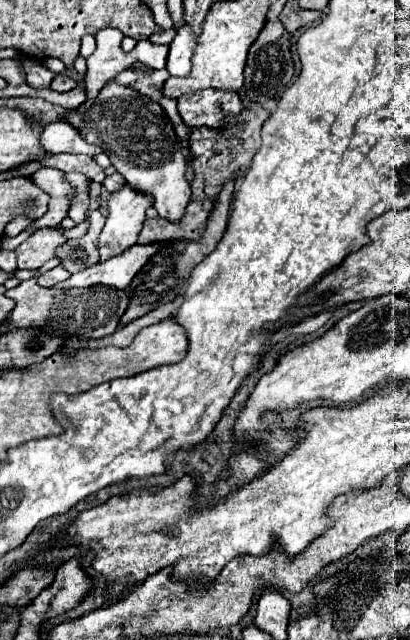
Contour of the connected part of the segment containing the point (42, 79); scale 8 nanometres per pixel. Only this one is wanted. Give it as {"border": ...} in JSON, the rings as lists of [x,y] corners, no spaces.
{"border":[[[23,58],[23,69],[25,71],[25,78],[27,78],[27,84],[31,88],[49,88],[49,84],[51,84],[51,80],[55,76],[43,64],[31,62],[29,58]]]}

